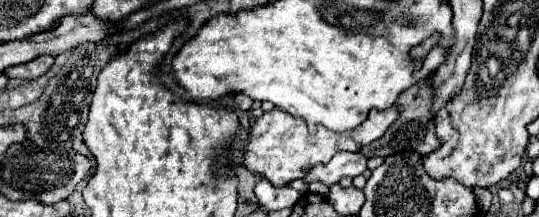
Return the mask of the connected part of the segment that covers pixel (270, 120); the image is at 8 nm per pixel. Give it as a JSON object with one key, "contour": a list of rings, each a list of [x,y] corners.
{"contour":[[[390,106],[386,110],[372,110],[368,118],[356,126],[354,130],[348,132],[332,132],[332,130],[320,130],[310,134],[308,124],[302,118],[296,118],[282,108],[274,108],[270,112],[264,112],[254,126],[250,128],[250,144],[246,148],[246,168],[252,172],[264,174],[274,186],[286,186],[296,178],[302,178],[304,168],[318,164],[318,162],[328,162],[336,152],[348,150],[348,152],[358,152],[362,146],[378,140],[384,136],[384,132],[390,128],[394,118],[398,118],[396,106]]]}

